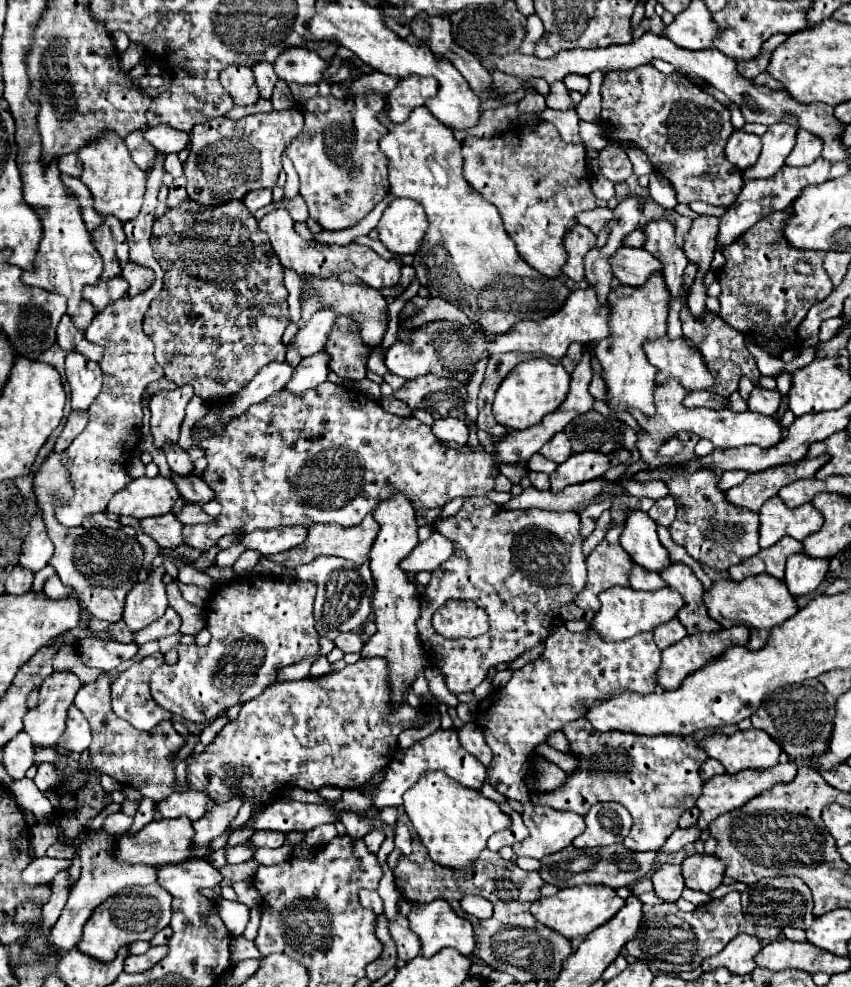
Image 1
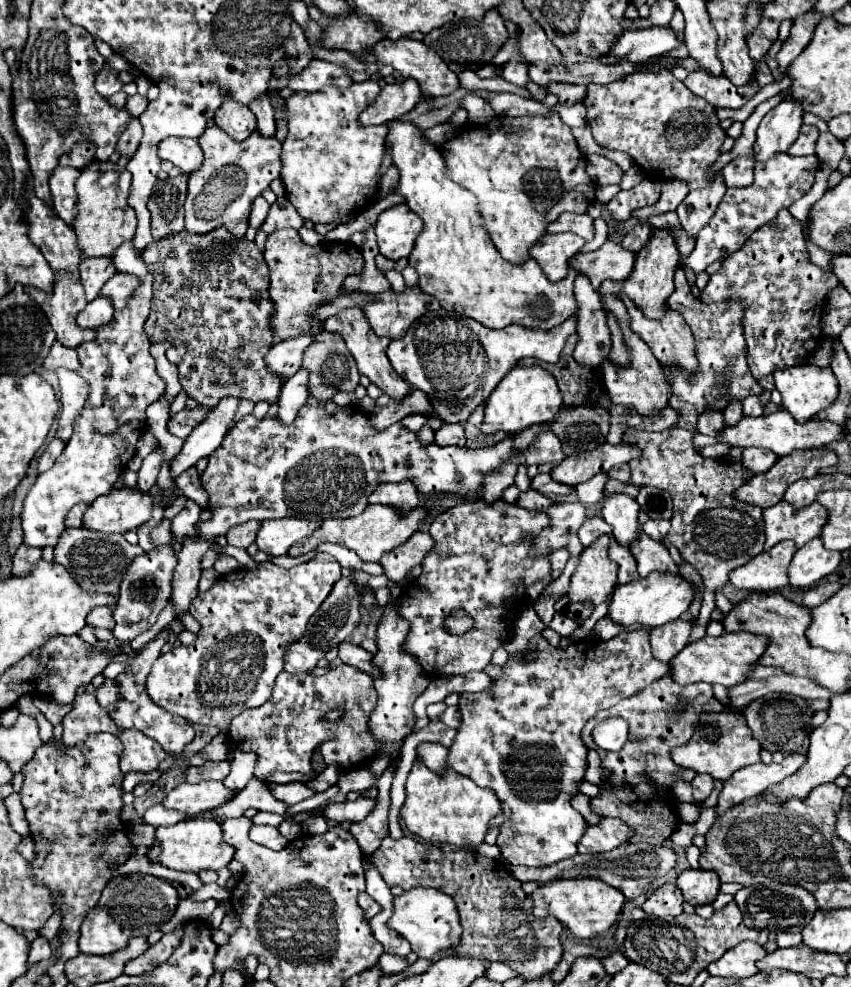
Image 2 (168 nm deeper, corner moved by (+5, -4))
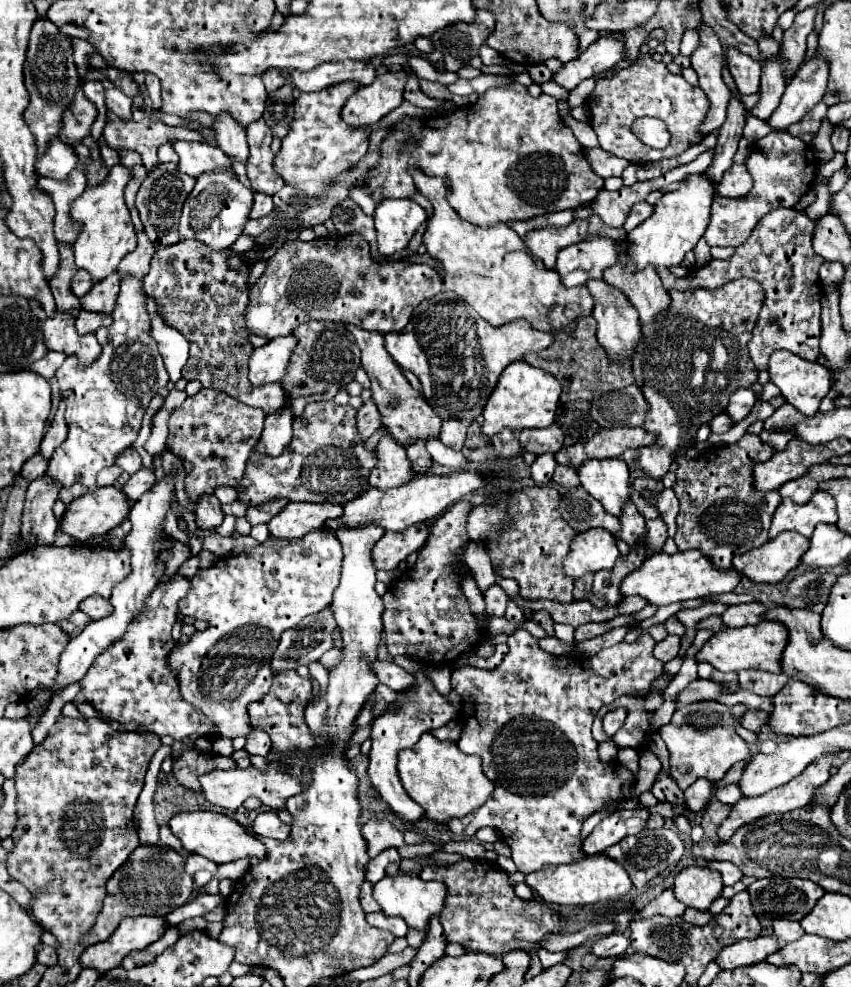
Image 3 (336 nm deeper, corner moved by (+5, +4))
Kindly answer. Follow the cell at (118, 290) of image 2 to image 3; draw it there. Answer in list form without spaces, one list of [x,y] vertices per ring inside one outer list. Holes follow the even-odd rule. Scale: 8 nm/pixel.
[[[110,274],[102,282],[96,282],[92,290],[82,298],[82,306],[90,312],[112,312],[116,306],[116,298],[120,292],[120,278],[118,274]]]

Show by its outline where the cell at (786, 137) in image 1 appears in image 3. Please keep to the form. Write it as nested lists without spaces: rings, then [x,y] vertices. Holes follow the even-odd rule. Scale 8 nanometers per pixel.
[[[814,54],[814,58],[788,82],[778,108],[772,112],[766,124],[774,130],[786,130],[790,124],[800,122],[802,116],[822,100],[826,82],[828,66]]]

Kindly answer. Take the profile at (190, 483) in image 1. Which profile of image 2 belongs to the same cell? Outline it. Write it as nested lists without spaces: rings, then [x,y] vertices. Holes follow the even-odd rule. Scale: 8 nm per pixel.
[[[186,502],[186,506],[174,516],[172,520],[172,534],[182,544],[184,538],[198,538],[198,522],[200,522],[200,508],[194,502]]]

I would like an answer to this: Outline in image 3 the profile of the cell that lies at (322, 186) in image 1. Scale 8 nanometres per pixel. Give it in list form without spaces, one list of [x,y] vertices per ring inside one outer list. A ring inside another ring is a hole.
[[[340,82],[320,92],[300,94],[294,102],[294,120],[290,132],[282,138],[280,154],[274,156],[274,170],[288,186],[302,190],[310,198],[326,194],[334,178],[348,172],[368,152],[372,128],[350,128],[342,122],[342,106],[354,90],[358,90],[356,82]]]

